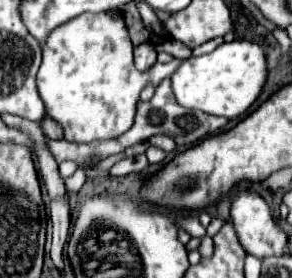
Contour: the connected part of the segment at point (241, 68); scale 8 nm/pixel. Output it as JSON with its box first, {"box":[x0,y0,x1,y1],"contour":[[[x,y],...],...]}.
{"box":[171,38,267,118],"contour":[[[235,38],[233,42],[223,42],[221,46],[217,46],[211,54],[203,54],[203,56],[191,56],[189,60],[185,60],[179,70],[171,76],[173,82],[173,92],[175,98],[181,106],[185,108],[193,108],[193,110],[205,110],[207,114],[213,116],[225,116],[225,118],[237,118],[241,116],[261,94],[265,82],[267,82],[267,60],[265,60],[265,52],[263,48],[247,38]]]}

